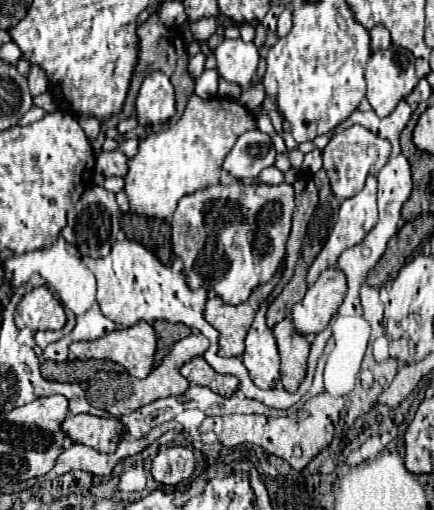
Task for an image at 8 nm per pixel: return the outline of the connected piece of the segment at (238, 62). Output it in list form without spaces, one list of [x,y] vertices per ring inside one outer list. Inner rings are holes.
[[[224,39],[214,49],[218,61],[218,73],[232,83],[238,83],[242,89],[250,85],[256,77],[258,67],[258,49],[254,43],[244,43],[238,39]]]

